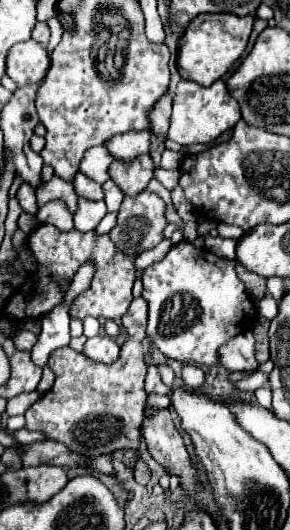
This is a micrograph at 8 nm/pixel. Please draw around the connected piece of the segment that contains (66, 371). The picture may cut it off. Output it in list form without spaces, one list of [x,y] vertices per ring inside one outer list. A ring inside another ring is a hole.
[[[134,299],[128,313],[122,317],[122,327],[136,333],[130,333],[130,339],[124,343],[120,357],[114,363],[88,363],[88,357],[84,353],[76,353],[70,347],[56,349],[48,361],[48,367],[54,371],[56,381],[52,389],[26,411],[26,429],[40,431],[42,435],[46,435],[46,439],[60,441],[72,453],[84,457],[98,457],[110,453],[110,449],[138,447],[142,439],[140,425],[146,407],[146,361],[142,349],[142,337],[146,335],[146,315],[146,301]]]

